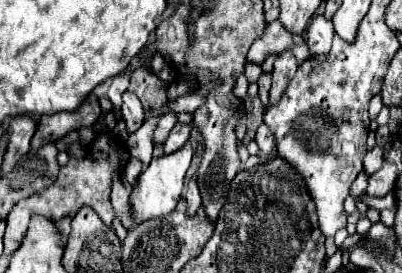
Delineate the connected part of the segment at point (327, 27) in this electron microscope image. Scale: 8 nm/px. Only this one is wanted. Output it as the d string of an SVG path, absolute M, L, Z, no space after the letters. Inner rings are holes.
M314 16L306 30L306 44L312 54L328 54L332 48L334 24L324 16Z

